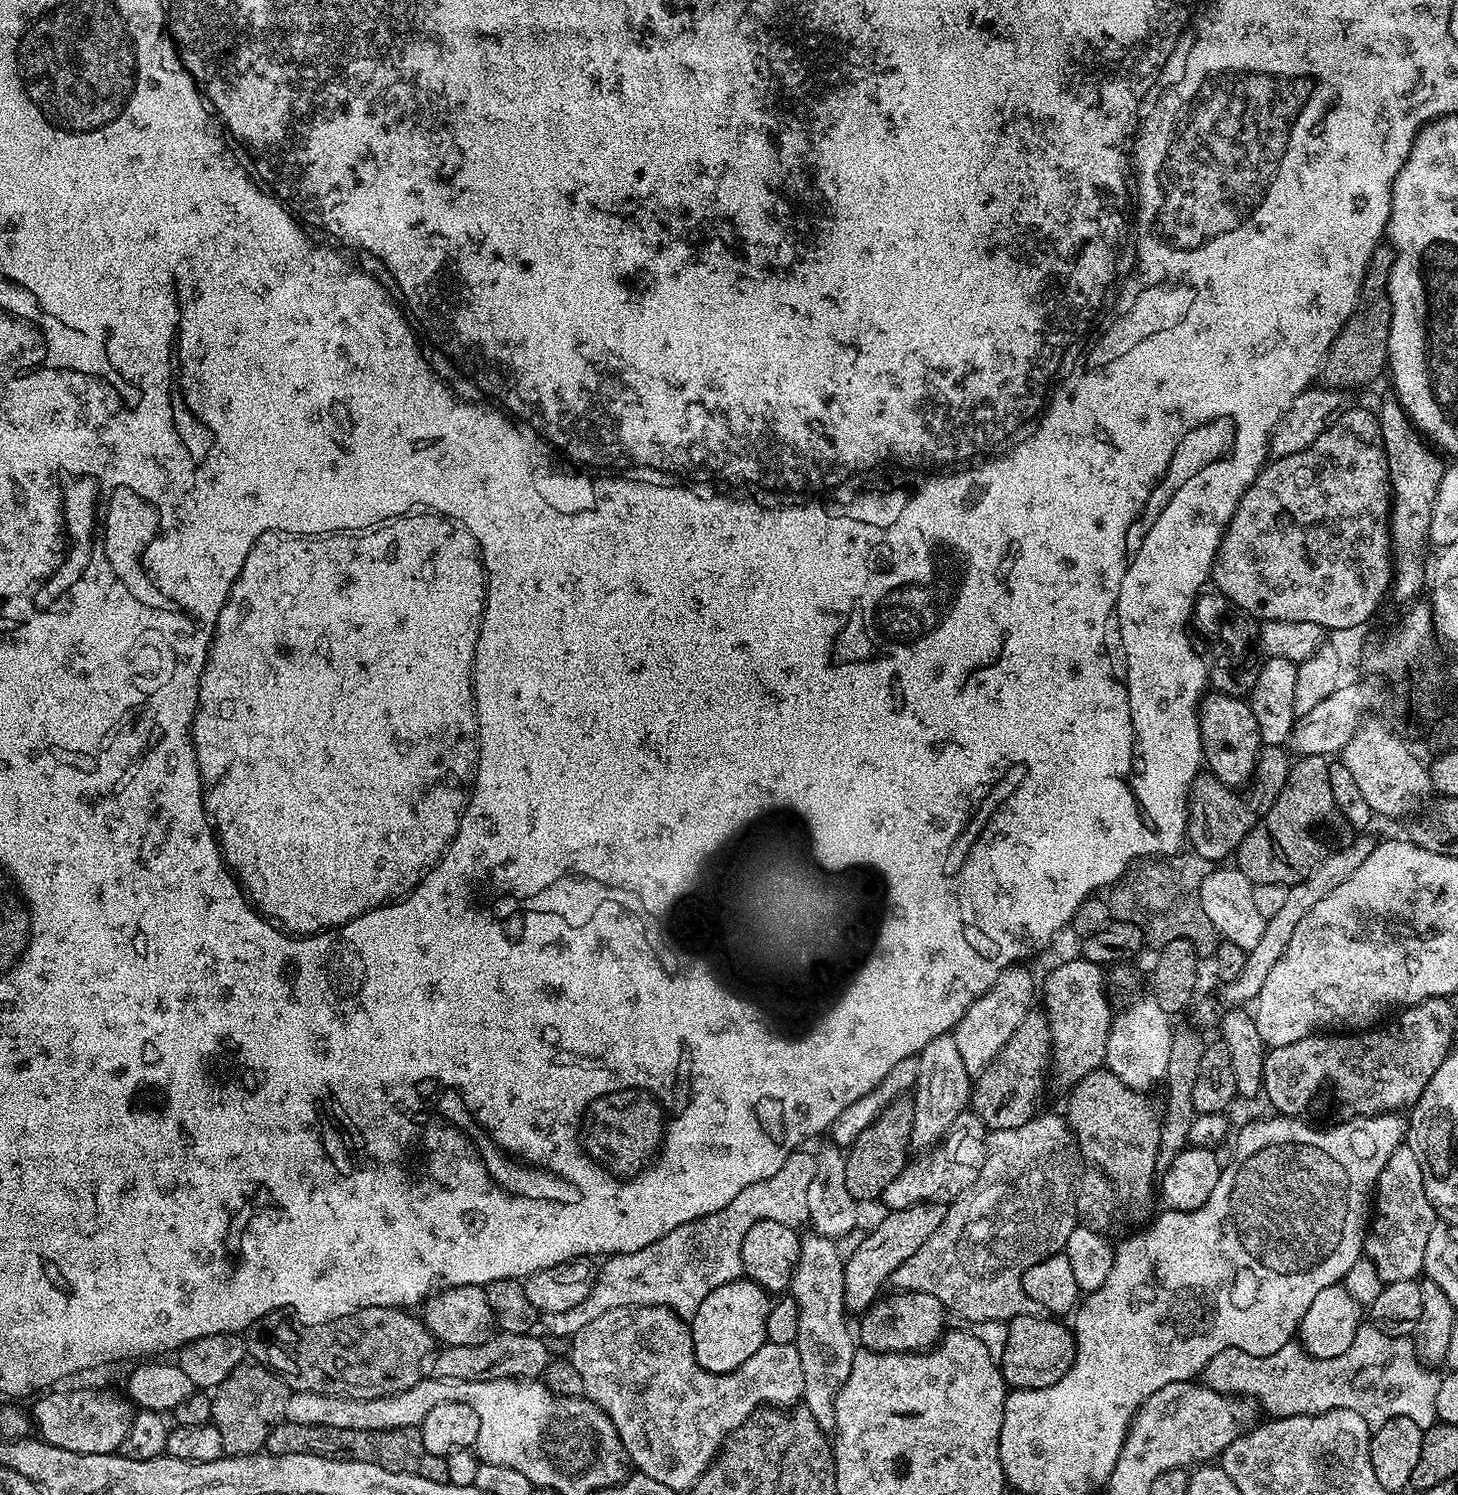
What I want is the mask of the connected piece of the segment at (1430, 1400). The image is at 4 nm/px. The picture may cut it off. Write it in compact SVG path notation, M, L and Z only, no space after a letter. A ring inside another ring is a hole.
M1386 1332L1386 1338L1388 1340L1384 1340L1384 1338L1380 1338L1380 1346L1382 1346L1382 1358L1380 1358L1380 1362L1382 1362L1382 1384L1380 1386L1376 1386L1376 1388L1372 1388L1374 1392L1330 1392L1328 1396L1334 1396L1334 1398L1322 1398L1322 1400L1316 1400L1316 1388L1312 1386L1312 1378L1310 1376L1314 1376L1314 1370L1312 1370L1312 1374L1308 1374L1310 1370L1306 1370L1306 1368L1302 1368L1302 1374L1288 1374L1288 1376L1278 1376L1278 1374L1264 1374L1264 1372L1258 1372L1258 1370L1252 1370L1252 1364L1246 1364L1246 1362L1250 1362L1250 1360L1246 1360L1246 1350L1238 1350L1237 1348L1227 1348L1226 1350L1222 1350L1222 1354L1214 1354L1214 1358L1210 1358L1210 1362L1206 1365L1202 1373L1203 1383L1207 1384L1208 1387L1213 1388L1216 1392L1222 1392L1225 1396L1238 1396L1241 1398L1247 1397L1249 1400L1255 1400L1257 1405L1261 1409L1264 1408L1268 1411L1267 1415L1272 1418L1279 1418L1282 1416L1313 1416L1314 1414L1318 1414L1319 1412L1329 1412L1330 1410L1338 1410L1341 1408L1342 1410L1354 1410L1354 1414L1362 1414L1362 1418L1364 1421L1370 1425L1373 1429L1381 1428L1382 1425L1388 1421L1390 1418L1398 1418L1401 1416L1402 1418L1410 1418L1410 1422L1414 1422L1419 1428L1431 1428L1433 1424L1437 1423L1436 1419L1436 1407L1434 1406L1434 1401L1438 1398L1438 1386L1441 1382L1441 1377L1439 1375L1435 1376L1433 1369L1431 1367L1425 1366L1418 1353L1416 1353L1416 1345L1412 1343L1411 1339L1408 1339L1404 1336L1391 1336ZM1388 1350L1394 1354L1394 1356L1390 1356L1388 1360L1386 1360L1386 1366L1384 1366L1384 1356L1388 1354Z

